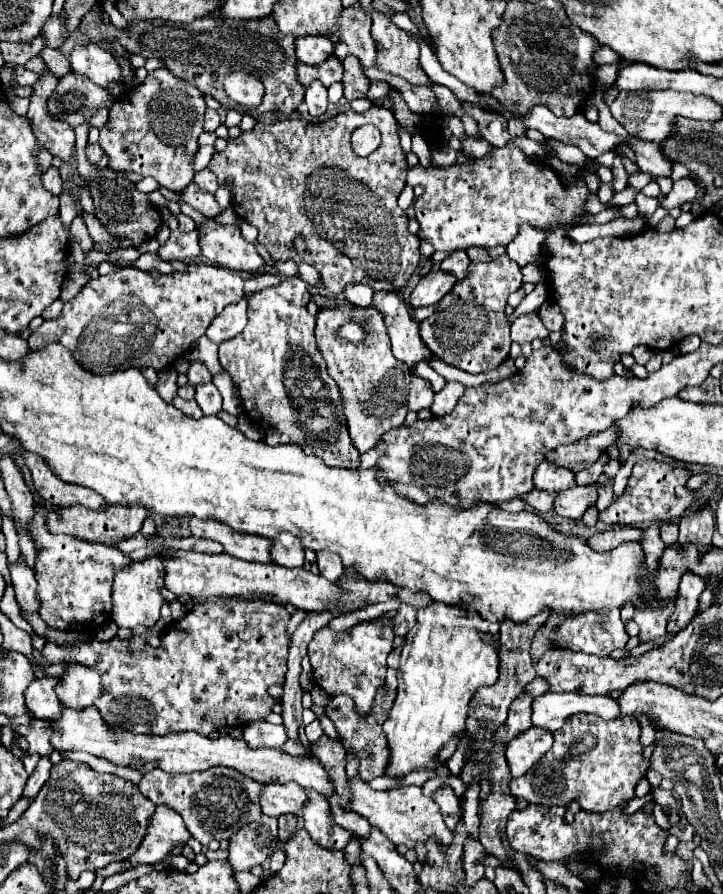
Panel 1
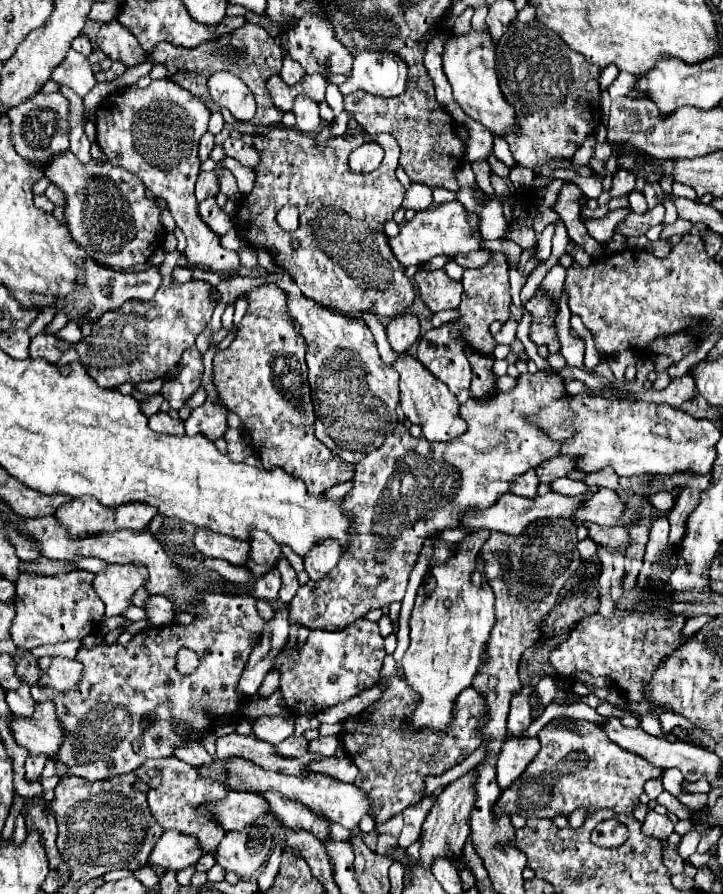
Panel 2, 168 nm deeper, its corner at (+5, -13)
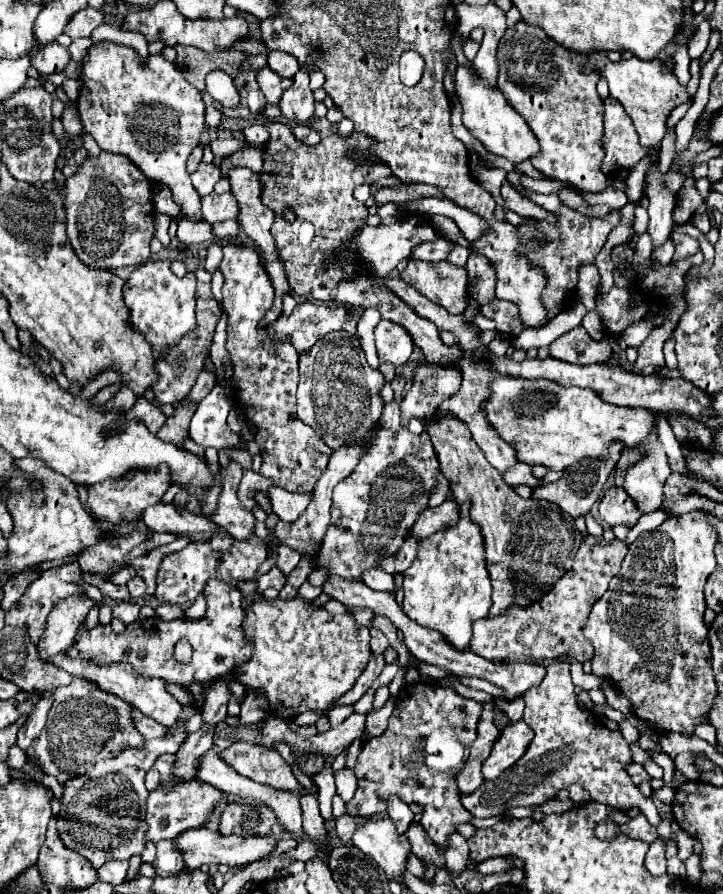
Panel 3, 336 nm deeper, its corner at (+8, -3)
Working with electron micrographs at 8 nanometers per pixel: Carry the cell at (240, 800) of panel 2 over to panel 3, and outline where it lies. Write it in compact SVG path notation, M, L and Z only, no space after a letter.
M197 779L177 785L173 791L155 789L155 791L151 791L149 801L147 801L147 815L145 815L145 821L149 825L147 839L157 843L161 839L173 839L177 833L181 833L189 827L203 827L213 819L213 815L223 807L223 803L225 803L225 799L223 799L221 791L213 789L213 785L197 781Z

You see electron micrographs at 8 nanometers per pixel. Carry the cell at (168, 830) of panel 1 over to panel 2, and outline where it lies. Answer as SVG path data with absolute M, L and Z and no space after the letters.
M164 831L160 837L160 843L152 851L150 863L162 865L166 869L186 869L198 863L198 859L204 855L198 837L194 835L180 835L180 831Z

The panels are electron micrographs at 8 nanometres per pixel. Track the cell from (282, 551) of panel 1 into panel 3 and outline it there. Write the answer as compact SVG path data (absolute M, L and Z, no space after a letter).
M231 461L225 467L225 481L219 497L219 507L217 507L217 513L211 517L217 525L221 525L237 539L245 539L255 533L255 515L251 511L245 511L237 499L241 473L243 469L237 461Z

